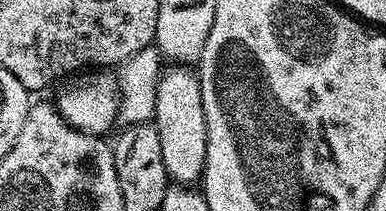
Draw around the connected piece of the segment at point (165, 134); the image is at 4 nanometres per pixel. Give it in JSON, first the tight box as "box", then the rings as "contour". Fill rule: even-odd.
{"box":[153,65,207,187],"contour":[[[172,65],[164,69],[156,84],[156,108],[153,124],[161,139],[161,160],[165,160],[165,172],[172,183],[190,187],[203,177],[207,129],[205,108],[201,104],[199,75],[194,69]],[[171,69],[171,70],[168,70]]]}

